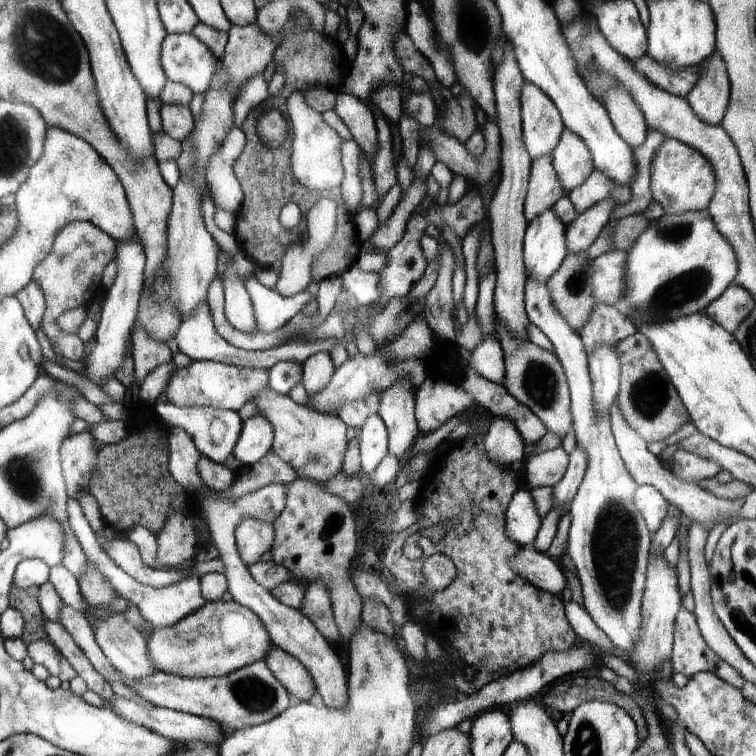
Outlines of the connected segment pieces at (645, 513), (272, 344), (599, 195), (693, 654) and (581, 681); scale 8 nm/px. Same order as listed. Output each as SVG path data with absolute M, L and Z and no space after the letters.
M637 484L636 498L633 500L641 513L642 520L651 534L656 533L668 515L668 502L654 486Z
M218 274L218 279L215 283L214 302L218 334L230 346L248 352L260 352L280 346L282 327L275 332L270 332L270 334L262 334L262 332L242 333L228 324L224 314L224 284L222 284L222 276L220 274Z
M596 170L585 184L570 191L567 198L572 202L577 215L580 215L592 208L594 204L604 202L608 198L612 198L617 205L626 204L632 198L632 191L628 186L616 186L615 182L608 180L600 170Z
M683 607L676 617L674 656L671 657L671 661L674 674L682 674L688 679L709 671L720 677L722 681L733 685L734 688L741 690L744 684L740 674L706 645L694 614Z
M576 676L575 679L562 680L556 686L552 685L543 696L545 707L554 708L561 715L570 715L585 701L605 701L620 706L636 722L640 743L648 738L648 724L640 706L630 696L619 692L599 677Z

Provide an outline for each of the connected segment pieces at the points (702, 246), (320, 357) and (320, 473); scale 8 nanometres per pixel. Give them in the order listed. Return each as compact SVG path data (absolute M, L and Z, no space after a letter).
M707 209L687 211L651 220L648 228L636 238L626 258L626 296L615 307L630 324L638 329L640 314L650 316L658 322L680 320L684 316L703 313L714 300L721 298L737 279L738 258L730 242L717 230Z
M328 350L312 354L302 365L303 386L308 396L324 390L334 375L334 364Z
M269 386L254 400L259 414L274 424L272 451L286 464L293 466L297 476L316 482L330 482L345 472L345 458L348 451L345 422L334 415L322 414L303 405L295 404L286 395L274 392Z

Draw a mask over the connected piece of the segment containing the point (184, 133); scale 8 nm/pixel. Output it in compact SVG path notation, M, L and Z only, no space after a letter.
M163 105L161 106L163 130L176 140L186 142L196 129L195 113L191 107Z

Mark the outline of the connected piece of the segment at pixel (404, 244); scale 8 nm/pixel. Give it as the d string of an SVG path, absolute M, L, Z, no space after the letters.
M427 196L420 206L420 215L412 218L407 225L407 230L402 240L389 252L386 252L387 260L385 267L378 272L382 278L382 298L378 305L386 304L390 298L402 298L408 295L412 286L418 283L426 270L426 260L420 250L420 238L426 230L426 220L421 215L421 210L426 205L432 205L431 197Z

